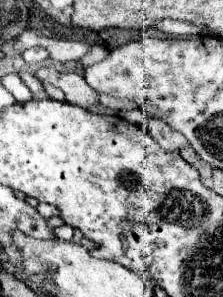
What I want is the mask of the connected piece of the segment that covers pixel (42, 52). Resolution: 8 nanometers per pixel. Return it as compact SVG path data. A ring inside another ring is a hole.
M32 47L32 49L24 51L24 53L22 53L22 57L24 57L24 61L26 61L26 63L36 65L36 63L40 63L40 61L48 59L48 51L46 51L44 47Z

